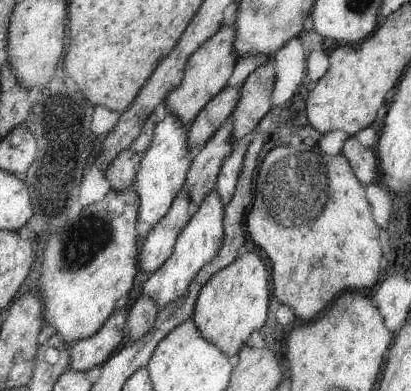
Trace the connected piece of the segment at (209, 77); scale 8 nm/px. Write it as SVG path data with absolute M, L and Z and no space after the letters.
M225 24L220 31L216 32L197 52L194 52L185 65L184 79L175 90L169 93L165 103L157 106L156 110L149 116L141 134L132 142L131 148L138 153L144 153L153 142L155 125L161 122L167 114L173 113L179 120L190 125L201 110L225 87L228 86L228 80L232 78L233 71L236 68L238 56L236 54L236 28L234 24Z

